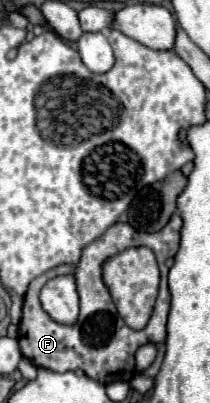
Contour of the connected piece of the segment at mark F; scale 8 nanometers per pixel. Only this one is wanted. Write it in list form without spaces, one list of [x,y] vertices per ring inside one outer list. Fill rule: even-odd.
[[[174,213],[168,225],[158,231],[158,233],[140,233],[128,223],[116,223],[104,233],[104,237],[92,241],[90,245],[84,247],[80,261],[76,265],[64,263],[58,265],[40,277],[36,277],[24,295],[24,307],[22,307],[22,319],[20,319],[20,331],[18,331],[18,343],[22,349],[22,355],[28,357],[36,367],[46,367],[52,371],[76,371],[84,369],[84,373],[100,383],[112,383],[112,381],[130,381],[134,375],[134,351],[140,345],[146,343],[162,343],[166,339],[166,317],[170,309],[170,293],[168,293],[168,283],[166,283],[166,259],[172,257],[178,251],[178,241],[180,241],[180,227],[182,219]],[[133,246],[150,247],[156,253],[160,271],[162,271],[162,281],[160,281],[160,295],[154,305],[154,315],[150,317],[148,325],[142,331],[128,329],[128,325],[122,321],[122,317],[116,313],[116,307],[112,303],[112,297],[102,283],[102,263],[120,253],[122,249]],[[58,275],[74,275],[78,293],[80,293],[80,319],[74,325],[64,325],[54,321],[40,305],[40,289],[46,285],[46,281],[58,277]]]

